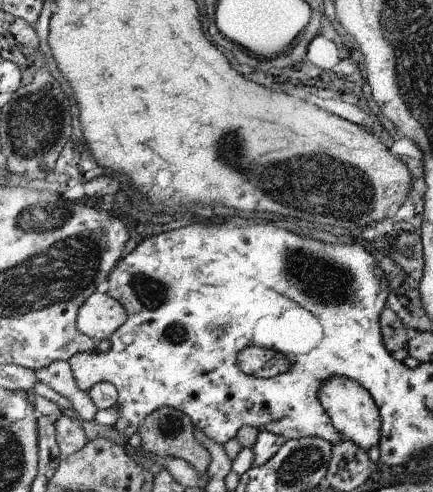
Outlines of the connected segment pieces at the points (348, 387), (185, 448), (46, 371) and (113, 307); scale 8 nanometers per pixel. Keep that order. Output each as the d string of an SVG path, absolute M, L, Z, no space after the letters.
M339 376L339 378L329 378L327 382L323 382L317 398L319 398L323 410L327 412L327 416L331 418L331 424L337 428L337 432L341 434L343 440L351 440L359 448L367 450L367 454L369 454L371 446L379 444L379 440L381 440L381 418L379 418L379 408L375 404L375 400L371 398L369 390L365 390L363 386L359 386L351 378Z
M159 408L155 410L151 416L145 418L143 426L137 428L139 438L141 438L141 450L145 454L155 454L159 458L183 458L185 462L189 462L197 474L207 474L211 458L207 454L205 448L199 446L199 442L195 442L193 438L193 424L189 420L187 414L173 410L173 408Z
M53 362L51 366L43 368L43 370L37 370L35 372L39 382L53 388L57 394L65 396L73 410L77 412L77 416L83 420L95 420L97 416L97 406L91 402L91 398L87 396L87 392L81 392L79 386L75 384L75 376L71 374L71 366L69 362Z
M91 294L87 302L79 308L77 328L83 336L89 336L93 342L109 340L111 334L127 322L127 310L123 304L109 294Z

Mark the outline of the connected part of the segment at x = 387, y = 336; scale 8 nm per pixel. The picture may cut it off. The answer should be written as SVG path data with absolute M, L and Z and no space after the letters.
M385 308L381 312L379 328L381 328L385 350L391 354L391 358L395 358L397 362L403 362L403 358L409 356L407 342L411 338L411 332L405 328L405 324L399 320L399 316L391 308Z

